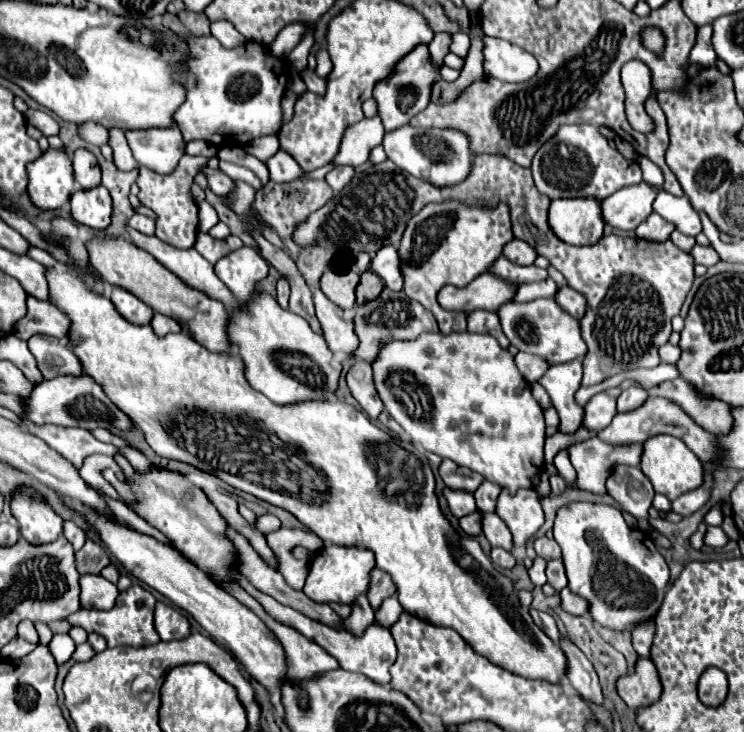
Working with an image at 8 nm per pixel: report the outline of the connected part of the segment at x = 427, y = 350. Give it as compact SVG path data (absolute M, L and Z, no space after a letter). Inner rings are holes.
M466 331L466 333L454 333L454 335L424 333L424 335L420 335L420 337L414 339L414 341L390 341L388 345L384 345L384 347L380 349L380 353L378 353L376 361L372 363L372 367L374 367L374 383L376 383L376 389L378 389L380 399L384 401L386 411L402 425L402 429L406 431L408 439L410 439L416 447L422 447L422 449L426 449L426 451L432 451L432 453L436 453L436 455L440 455L440 457L444 457L444 459L452 459L452 461L456 461L460 467L468 467L468 469L472 469L472 471L476 471L476 473L482 473L488 481L500 483L504 489L510 489L510 491L518 491L518 489L522 489L522 487L532 487L532 481L530 481L530 479L532 479L534 475L538 475L540 471L544 471L544 429L546 429L546 425L544 425L544 413L542 413L540 405L534 401L534 397L532 397L532 393L530 393L530 385L528 385L526 379L520 375L520 371L516 371L514 357L512 357L506 349L502 349L502 347L498 345L498 341L496 341L492 335L480 335L480 333L468 333L468 331ZM394 371L396 371L396 373L412 373L414 379L422 385L422 389L424 389L426 393L430 393L432 409L430 409L430 419L428 419L428 421L410 417L408 411L404 409L404 405L394 397L394 393L392 393L392 389L390 389L390 383L388 383L388 379L390 379L390 375L392 375Z

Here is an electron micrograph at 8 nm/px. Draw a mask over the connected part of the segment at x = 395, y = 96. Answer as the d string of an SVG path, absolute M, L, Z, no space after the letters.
M418 45L408 55L404 55L404 59L396 63L396 71L392 71L388 79L382 79L374 87L374 99L378 101L378 113L384 121L384 129L392 131L396 127L408 125L416 113L424 111L424 107L428 107L430 103L430 91L438 77L440 77L440 67L432 67L428 45Z

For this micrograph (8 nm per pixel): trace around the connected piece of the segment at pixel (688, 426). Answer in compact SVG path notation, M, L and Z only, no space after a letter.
M650 397L642 407L638 407L636 411L630 413L618 413L614 415L612 423L602 429L596 437L610 443L610 445L630 445L630 443L644 443L648 437L658 435L658 433L668 433L674 435L678 439L682 439L702 461L708 459L716 459L718 457L718 449L716 449L716 439L712 437L712 433L704 431L700 425L696 425L684 411L680 411L680 407L676 407L674 403L666 401L666 399L656 399Z

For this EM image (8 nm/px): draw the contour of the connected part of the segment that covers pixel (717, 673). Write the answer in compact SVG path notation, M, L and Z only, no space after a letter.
M706 669L698 683L698 695L700 701L708 707L718 707L728 693L728 681L726 675L720 669Z

